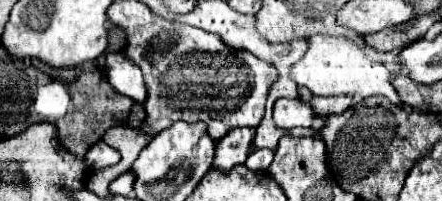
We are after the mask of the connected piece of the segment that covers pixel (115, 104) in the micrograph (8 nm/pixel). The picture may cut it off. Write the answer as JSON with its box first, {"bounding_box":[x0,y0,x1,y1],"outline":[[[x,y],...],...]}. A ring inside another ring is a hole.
{"bounding_box":[55,72,133,156],"outline":[[[89,72],[89,74],[79,76],[79,80],[69,86],[69,94],[71,94],[71,104],[69,104],[65,116],[59,118],[55,126],[59,128],[61,146],[75,156],[85,156],[85,152],[95,142],[101,140],[101,136],[105,134],[107,128],[111,128],[115,124],[121,124],[127,118],[127,114],[133,106],[131,98],[115,92],[109,86],[103,72]]]}

